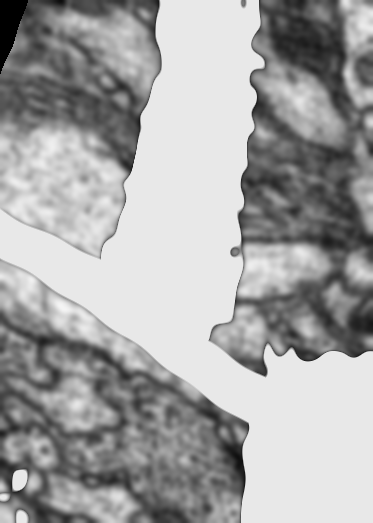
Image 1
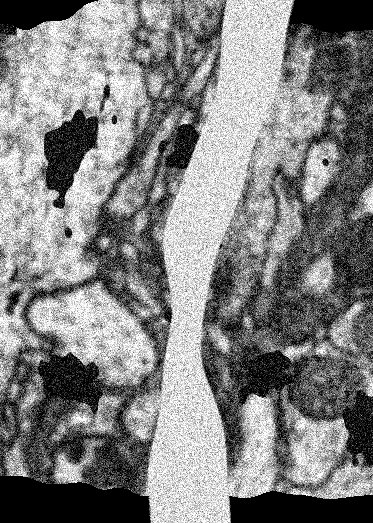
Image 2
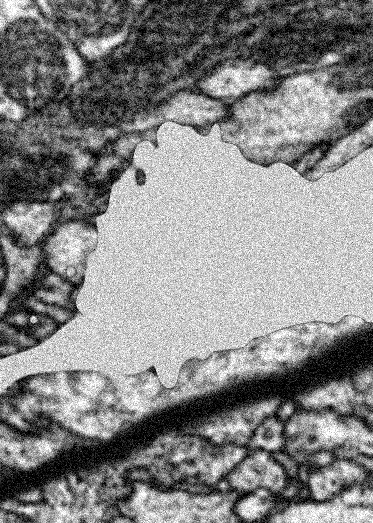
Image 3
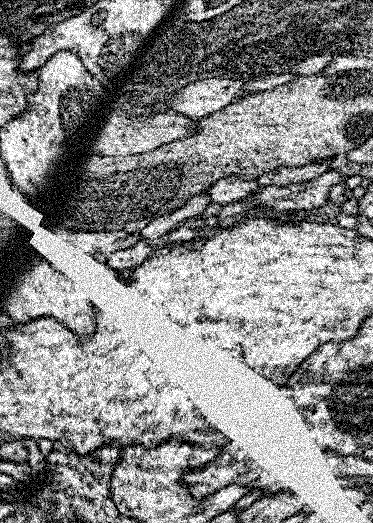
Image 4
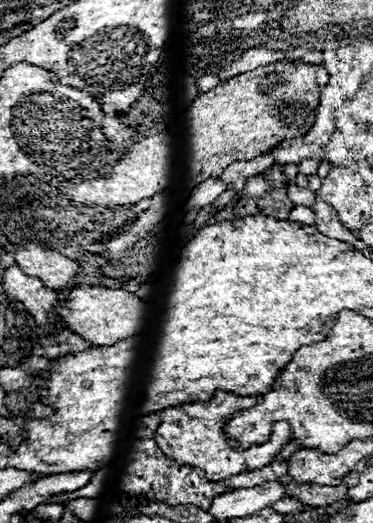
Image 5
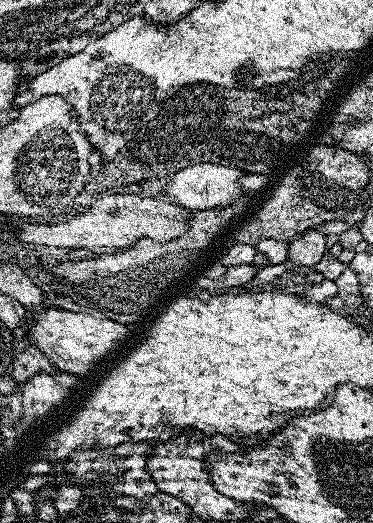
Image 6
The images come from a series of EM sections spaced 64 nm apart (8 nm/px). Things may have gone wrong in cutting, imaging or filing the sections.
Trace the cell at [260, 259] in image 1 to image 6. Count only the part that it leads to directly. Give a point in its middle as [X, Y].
[89, 346]

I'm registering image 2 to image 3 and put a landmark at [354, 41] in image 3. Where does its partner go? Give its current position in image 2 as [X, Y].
[361, 80]

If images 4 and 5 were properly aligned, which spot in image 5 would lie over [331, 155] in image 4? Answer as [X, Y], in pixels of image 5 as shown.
[278, 143]

